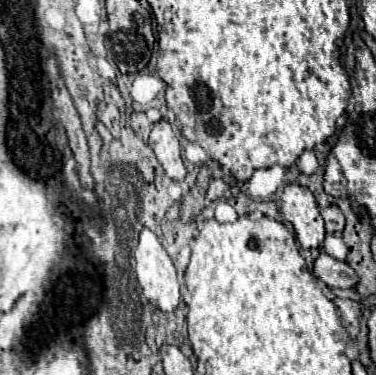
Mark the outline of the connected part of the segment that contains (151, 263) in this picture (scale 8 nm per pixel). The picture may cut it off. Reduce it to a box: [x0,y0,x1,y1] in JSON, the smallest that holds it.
[134,227,180,311]

